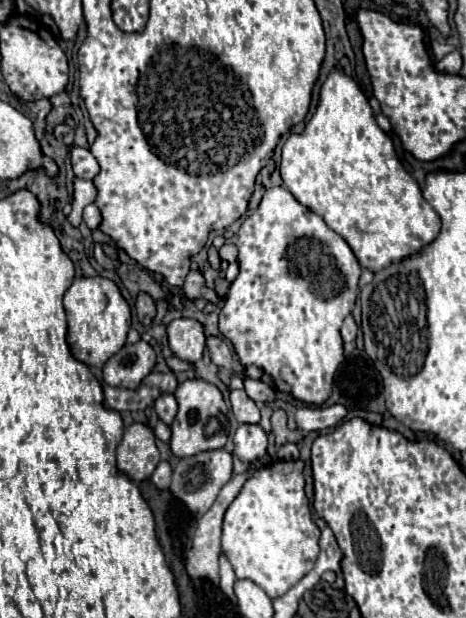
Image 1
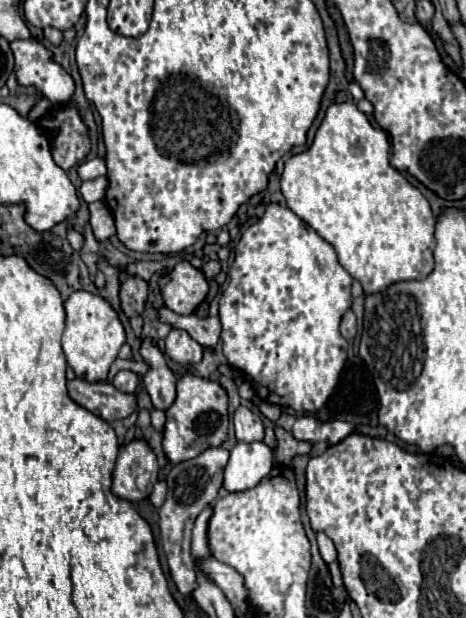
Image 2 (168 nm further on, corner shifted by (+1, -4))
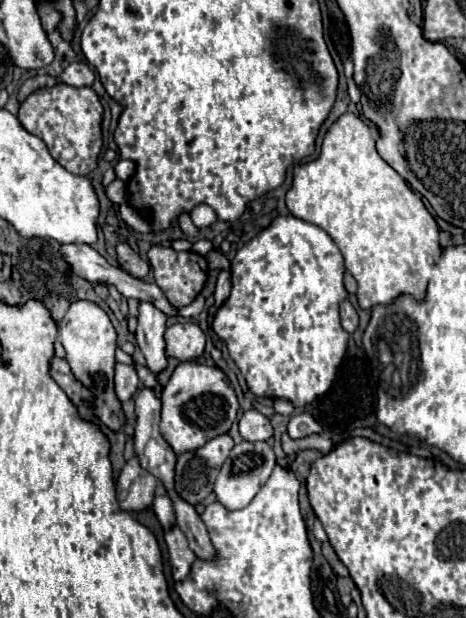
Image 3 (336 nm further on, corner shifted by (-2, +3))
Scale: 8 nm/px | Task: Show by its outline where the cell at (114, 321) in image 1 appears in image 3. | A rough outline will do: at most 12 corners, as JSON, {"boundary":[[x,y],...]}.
{"boundary":[[91,300],[59,324],[67,362],[95,392],[113,430],[125,422],[113,390],[117,332]]}

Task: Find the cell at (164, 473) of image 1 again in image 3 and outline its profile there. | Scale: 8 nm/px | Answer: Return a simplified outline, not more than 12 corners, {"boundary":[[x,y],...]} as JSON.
{"boundary":[[167,494],[155,496],[153,510],[163,528],[175,522],[173,502]]}

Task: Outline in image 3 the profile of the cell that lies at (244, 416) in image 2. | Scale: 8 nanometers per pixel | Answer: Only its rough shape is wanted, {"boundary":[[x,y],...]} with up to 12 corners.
{"boundary":[[249,408],[239,420],[239,434],[249,442],[269,440],[267,416]]}

